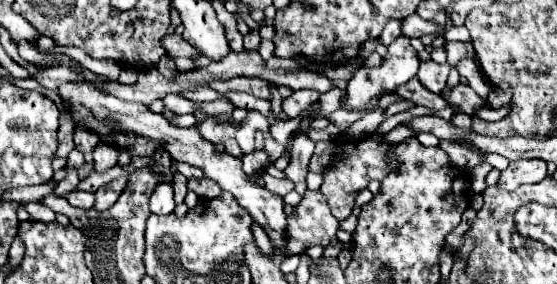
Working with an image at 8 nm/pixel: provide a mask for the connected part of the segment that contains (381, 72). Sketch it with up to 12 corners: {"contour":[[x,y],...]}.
{"contour":[[407,36],[389,44],[381,66],[359,68],[347,86],[349,110],[417,76]]}

